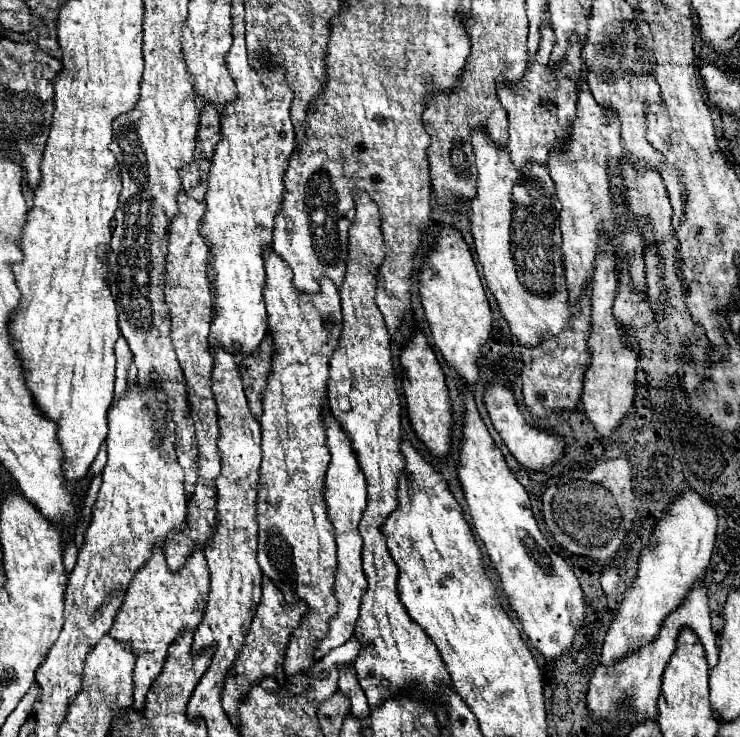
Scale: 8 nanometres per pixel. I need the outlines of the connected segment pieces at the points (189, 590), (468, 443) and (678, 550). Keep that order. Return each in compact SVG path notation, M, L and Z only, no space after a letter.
M153 550L151 560L135 574L133 584L129 586L125 602L117 612L115 624L109 634L117 642L131 644L131 652L135 654L133 708L137 712L143 712L145 696L153 680L163 672L165 660L169 656L169 646L177 640L181 632L193 634L197 630L197 624L201 624L207 598L209 598L209 568L205 564L205 556L201 550L195 550L189 562L183 566L183 570L177 574L169 572L163 552Z
M465 392L463 414L463 446L459 454L459 480L473 516L475 534L487 548L487 554L501 576L511 608L517 612L531 644L547 658L559 660L581 632L585 622L585 596L571 566L549 546L541 534L533 512L529 494L507 466L501 450L493 444L475 402L473 394Z
M685 490L657 522L653 530L653 548L645 548L639 556L637 578L623 598L621 608L605 636L601 664L617 664L629 652L635 652L637 648L651 644L653 638L657 638L665 616L669 616L669 612L677 610L687 600L687 594L695 584L705 580L705 570L715 544L715 532L715 506L703 500L697 492Z

